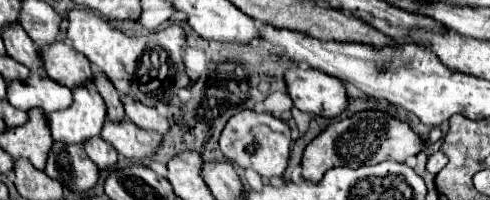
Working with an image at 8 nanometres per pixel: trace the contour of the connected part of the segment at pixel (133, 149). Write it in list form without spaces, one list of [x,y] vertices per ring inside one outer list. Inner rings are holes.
[[[107,118],[105,128],[101,130],[101,138],[105,142],[109,142],[125,158],[151,156],[161,144],[161,134],[145,132],[145,130],[137,128],[129,118],[121,120],[121,122],[111,122]]]

